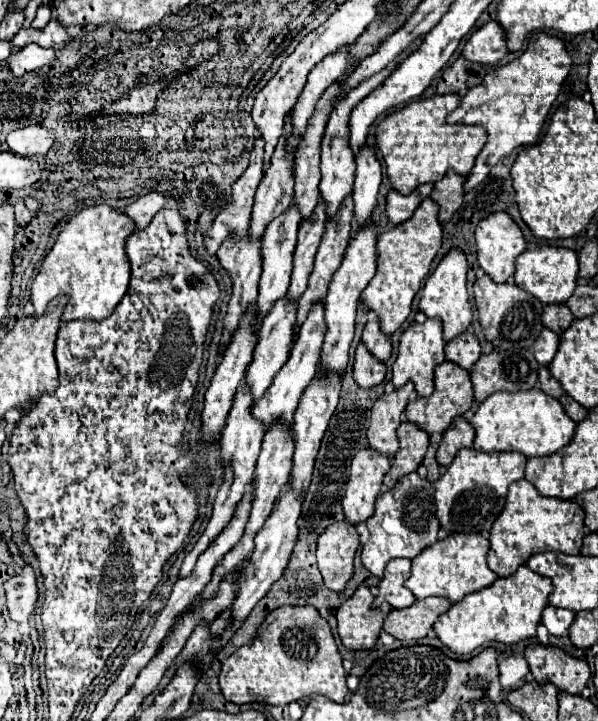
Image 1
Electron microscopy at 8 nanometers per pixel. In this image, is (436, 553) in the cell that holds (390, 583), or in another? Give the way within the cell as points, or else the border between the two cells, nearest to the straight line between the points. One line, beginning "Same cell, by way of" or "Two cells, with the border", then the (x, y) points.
Two cells, with the border (412, 559), (412, 568), (410, 571), (410, 576), (409, 578), (407, 578), (405, 586), (409, 590), (411, 590), (416, 599)

